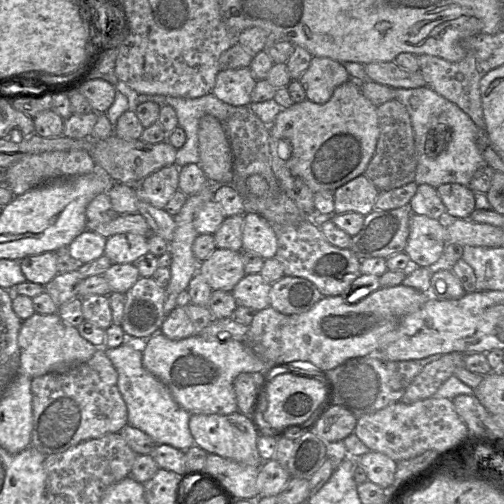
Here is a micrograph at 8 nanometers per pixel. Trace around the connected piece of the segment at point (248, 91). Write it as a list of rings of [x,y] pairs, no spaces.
[[[249,67],[227,69],[218,72],[212,93],[221,101],[233,106],[248,106],[256,85]]]

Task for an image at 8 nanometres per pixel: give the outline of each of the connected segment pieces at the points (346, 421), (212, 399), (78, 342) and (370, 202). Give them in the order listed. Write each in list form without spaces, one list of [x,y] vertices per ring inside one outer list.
[[[333,405],[315,423],[312,432],[326,443],[342,442],[354,432],[357,418],[341,405]]]
[[[161,332],[144,341],[143,366],[169,390],[174,400],[190,414],[227,415],[238,411],[234,379],[242,372],[262,372],[269,365],[239,340],[213,341],[195,334],[171,340]]]
[[[35,312],[24,320],[18,334],[18,345],[19,373],[32,379],[48,373],[67,372],[88,361],[98,349],[79,334],[77,327],[66,324],[57,313],[43,315]]]
[[[362,174],[334,191],[334,212],[356,212],[366,216],[375,209],[379,193],[378,188]]]

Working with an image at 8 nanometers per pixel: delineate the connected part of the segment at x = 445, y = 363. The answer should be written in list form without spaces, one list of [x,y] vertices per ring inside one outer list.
[[[451,352],[427,364],[413,379],[400,401],[414,403],[432,397],[438,388],[454,375],[457,368],[465,367],[464,358],[463,353]]]

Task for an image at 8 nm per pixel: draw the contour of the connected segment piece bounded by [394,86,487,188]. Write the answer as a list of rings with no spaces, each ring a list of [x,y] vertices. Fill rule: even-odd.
[[[428,86],[412,89],[394,88],[394,97],[405,105],[411,118],[417,160],[414,182],[418,185],[427,184],[434,188],[447,183],[469,186],[474,173],[487,165],[476,143],[480,128],[456,104]],[[442,130],[447,130],[449,133],[445,149],[438,155],[432,156],[434,133]]]

